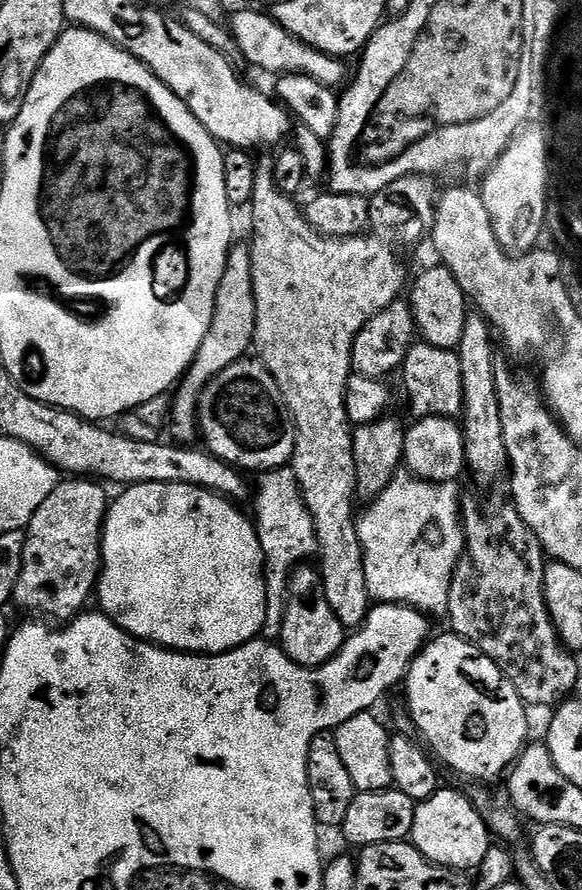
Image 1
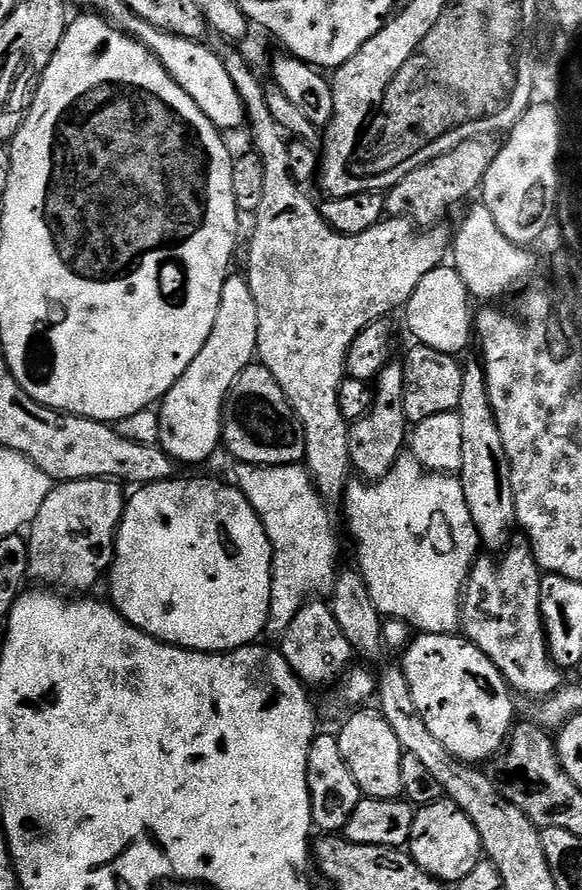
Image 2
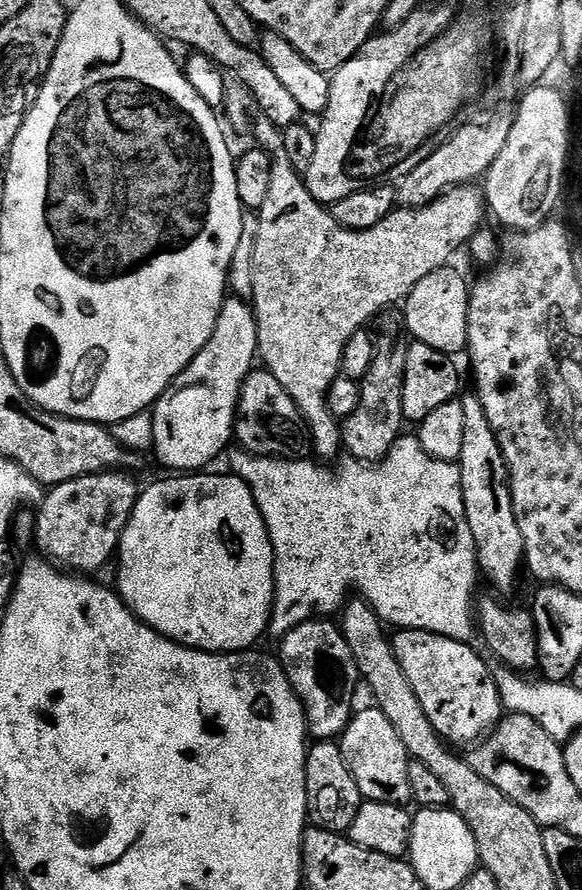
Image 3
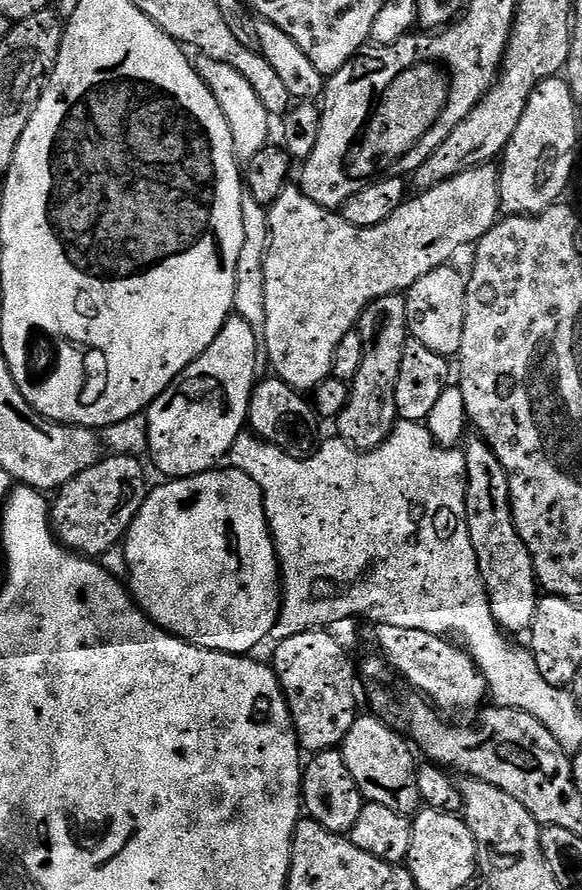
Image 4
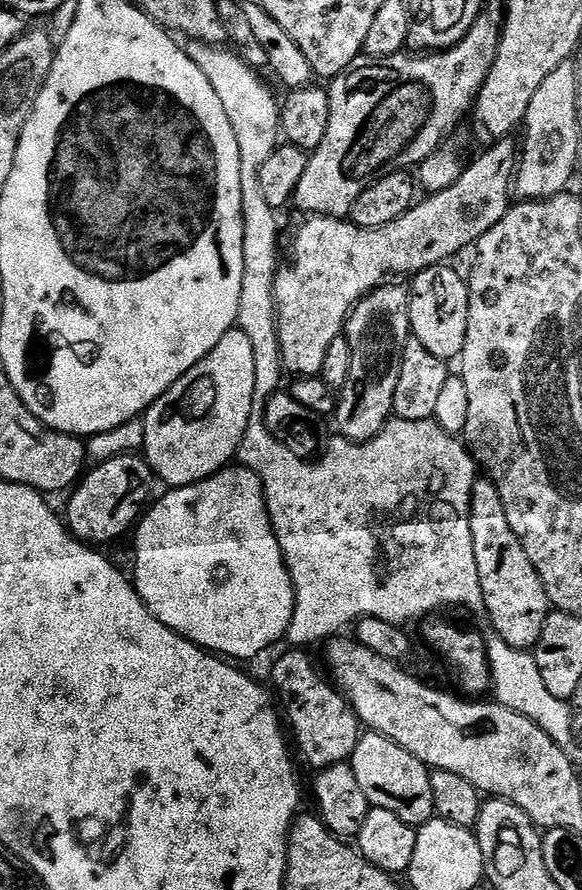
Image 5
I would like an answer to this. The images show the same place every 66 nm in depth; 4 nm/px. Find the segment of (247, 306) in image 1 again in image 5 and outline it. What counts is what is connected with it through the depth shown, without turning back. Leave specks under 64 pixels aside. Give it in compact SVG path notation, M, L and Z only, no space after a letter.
M239 326L231 328L162 398L158 398L142 419L146 438L142 455L152 468L153 477L162 479L168 483L169 489L181 488L202 482L210 478L215 472L221 472L236 460L236 451L240 449L242 434L246 434L246 426L250 422L252 403L254 402L254 349L250 347L250 337L242 334Z

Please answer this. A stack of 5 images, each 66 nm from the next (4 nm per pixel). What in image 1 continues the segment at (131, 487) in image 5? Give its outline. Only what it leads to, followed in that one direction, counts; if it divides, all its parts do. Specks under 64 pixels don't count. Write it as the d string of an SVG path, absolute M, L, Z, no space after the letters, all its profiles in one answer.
M68 478L57 484L50 498L38 506L26 529L26 554L22 578L16 587L15 607L53 616L59 622L71 622L87 605L84 603L91 596L93 599L102 567L104 520L110 507L110 496L103 487L103 483L92 478Z

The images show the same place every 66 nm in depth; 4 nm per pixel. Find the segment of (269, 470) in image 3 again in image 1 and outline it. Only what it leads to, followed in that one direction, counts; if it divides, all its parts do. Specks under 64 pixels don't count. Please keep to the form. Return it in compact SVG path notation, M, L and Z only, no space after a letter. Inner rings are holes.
M291 467L273 468L271 472L265 472L254 484L254 500L256 496L256 516L254 523L256 533L260 539L260 545L264 551L266 565L266 622L263 635L269 641L276 642L280 638L280 627L284 621L284 607L288 605L288 586L290 573L297 566L317 555L316 530L310 510L304 501L304 495L296 481ZM398 474L386 486L386 490L375 500L367 505L368 508L359 513L356 521L358 538L362 542L364 551L364 569L366 570L366 582L372 595L373 601L381 604L406 604L410 608L416 608L419 612L427 614L429 617L443 617L448 610L448 599L450 598L450 586L452 585L452 575L460 561L460 555L464 553L464 525L462 523L462 492L456 489L455 483L435 484L429 480L420 480L417 476L411 474Z

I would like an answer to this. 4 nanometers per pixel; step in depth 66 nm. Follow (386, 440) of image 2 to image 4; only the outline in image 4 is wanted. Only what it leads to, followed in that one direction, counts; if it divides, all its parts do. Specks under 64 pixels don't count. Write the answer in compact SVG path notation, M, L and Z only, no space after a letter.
M403 295L378 298L360 316L358 331L362 340L362 366L358 366L358 374L350 381L348 401L342 414L336 417L334 427L337 428L339 439L345 440L357 452L372 452L386 442L398 419L394 402L394 386L398 386L398 370L402 366L402 350L406 350L406 342L410 339L408 331L408 311Z

